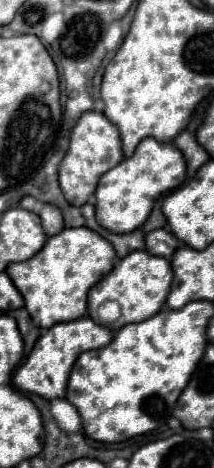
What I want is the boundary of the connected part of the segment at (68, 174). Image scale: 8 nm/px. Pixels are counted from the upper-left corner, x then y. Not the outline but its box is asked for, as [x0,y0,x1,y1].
[58,111,124,205]

